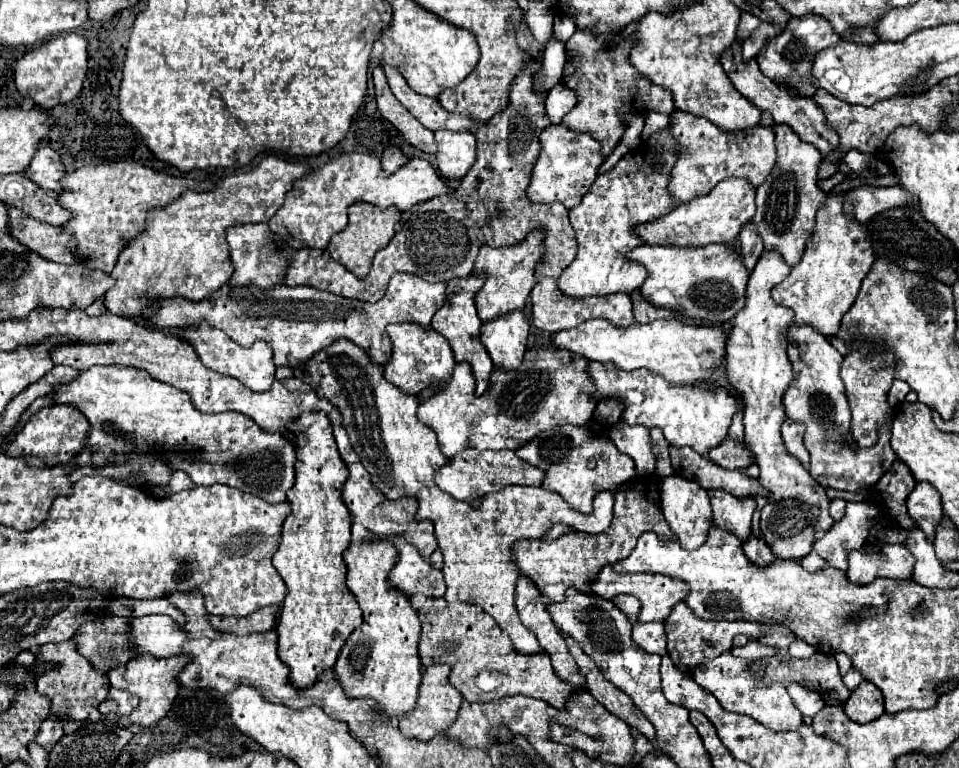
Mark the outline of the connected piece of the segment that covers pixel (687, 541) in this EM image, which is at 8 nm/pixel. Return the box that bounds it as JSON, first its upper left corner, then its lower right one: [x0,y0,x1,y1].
[662,475,712,549]

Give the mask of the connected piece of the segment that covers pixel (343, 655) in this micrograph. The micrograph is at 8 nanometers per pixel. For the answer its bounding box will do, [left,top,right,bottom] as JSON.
[334,539,422,719]

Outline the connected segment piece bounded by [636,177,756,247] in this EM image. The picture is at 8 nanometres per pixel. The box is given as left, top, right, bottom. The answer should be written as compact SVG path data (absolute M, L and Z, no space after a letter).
M734 179L720 181L712 193L704 197L696 197L690 203L680 205L666 217L650 221L646 225L638 225L638 235L650 245L676 245L676 247L704 247L708 243L736 243L740 229L754 217L756 189L748 185L748 181Z

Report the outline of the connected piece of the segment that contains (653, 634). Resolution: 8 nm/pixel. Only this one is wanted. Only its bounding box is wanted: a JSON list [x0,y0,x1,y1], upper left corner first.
[632,621,666,655]

